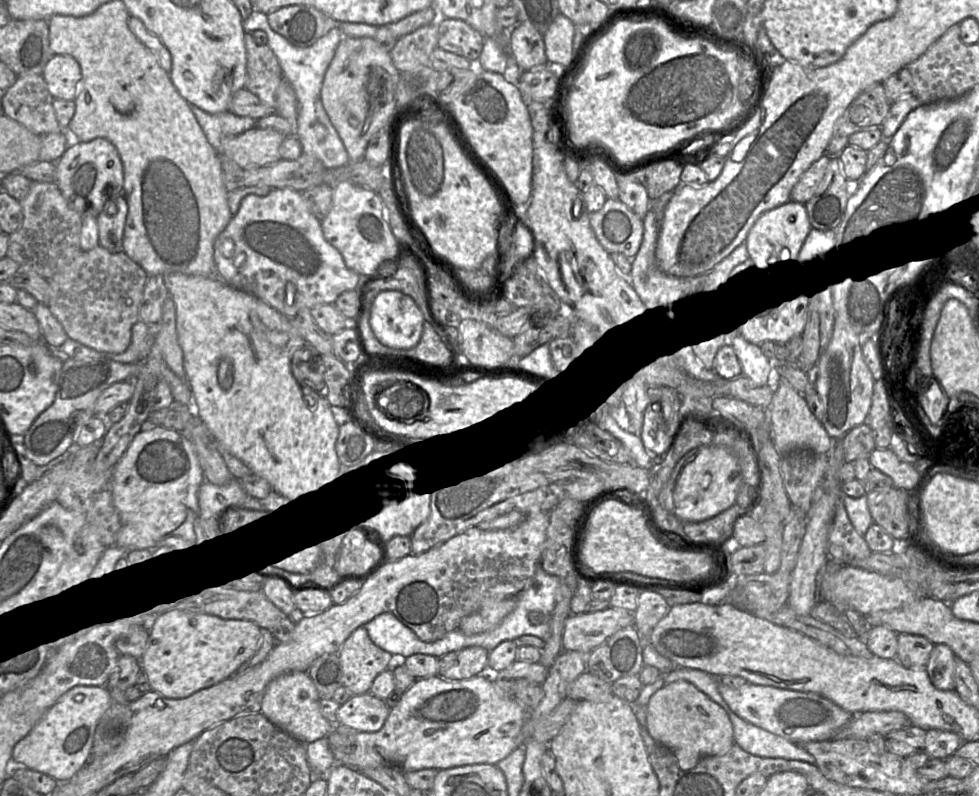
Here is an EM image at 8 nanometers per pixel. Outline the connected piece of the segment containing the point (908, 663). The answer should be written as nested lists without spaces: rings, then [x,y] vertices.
[[[898,634],[896,660],[906,668],[926,666],[934,644],[920,635]]]

